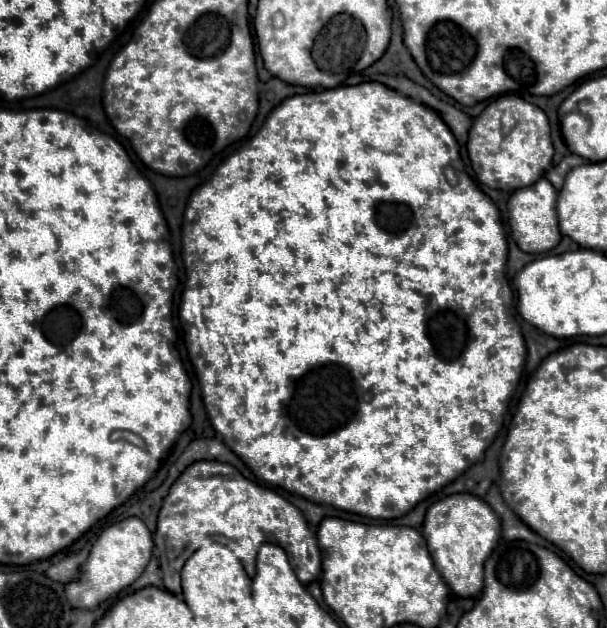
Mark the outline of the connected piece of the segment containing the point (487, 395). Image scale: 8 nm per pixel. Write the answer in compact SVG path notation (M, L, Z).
M364 82L364 84L342 85L332 89L311 91L308 94L286 98L280 106L276 106L270 112L270 116L266 118L266 122L258 130L258 134L252 136L244 146L240 146L232 156L228 156L218 166L214 176L192 194L184 212L182 226L182 258L184 258L188 280L186 280L186 288L184 288L178 312L181 330L177 330L184 331L183 339L188 346L190 360L198 366L198 368L195 368L198 371L196 374L198 380L200 380L200 386L202 386L202 398L204 398L204 406L206 406L206 412L210 416L212 426L222 434L224 442L254 470L254 474L258 478L262 478L262 480L266 480L274 486L280 486L288 492L300 494L300 496L304 496L304 498L308 498L316 504L330 504L334 508L340 508L340 510L346 510L346 512L352 512L352 514L360 514L360 516L368 516L368 518L392 520L392 518L404 516L418 502L422 502L430 494L438 492L448 482L456 480L472 464L480 462L484 458L486 448L494 440L494 436L498 434L501 428L508 425L509 419L506 418L510 418L515 409L515 407L511 409L510 404L517 397L514 394L518 389L522 366L524 366L524 360L526 360L524 336L522 336L520 326L516 324L516 318L512 314L514 294L512 294L512 288L510 288L508 278L504 274L506 258L508 258L508 244L506 244L504 230L500 226L498 208L476 186L476 182L458 178L456 186L448 184L448 180L444 176L444 170L446 170L446 166L452 166L459 158L458 142L456 142L454 134L450 132L450 128L440 120L440 116L436 116L436 112L432 112L428 106L418 104L416 100L412 100L408 96L402 96L400 92L388 88L380 82Z

